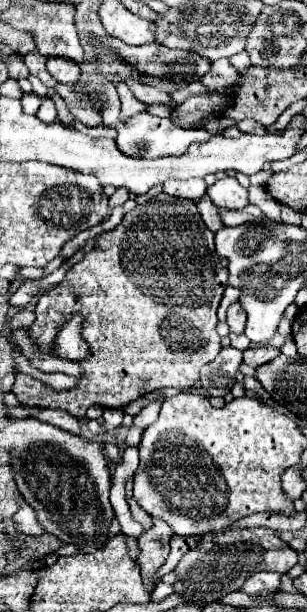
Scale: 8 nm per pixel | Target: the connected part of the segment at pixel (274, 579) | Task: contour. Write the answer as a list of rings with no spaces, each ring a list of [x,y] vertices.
[[[270,571],[254,573],[242,585],[242,591],[246,591],[248,595],[260,595],[260,593],[268,593],[268,591],[274,593],[278,589],[280,589],[280,575],[278,573],[270,573]]]

